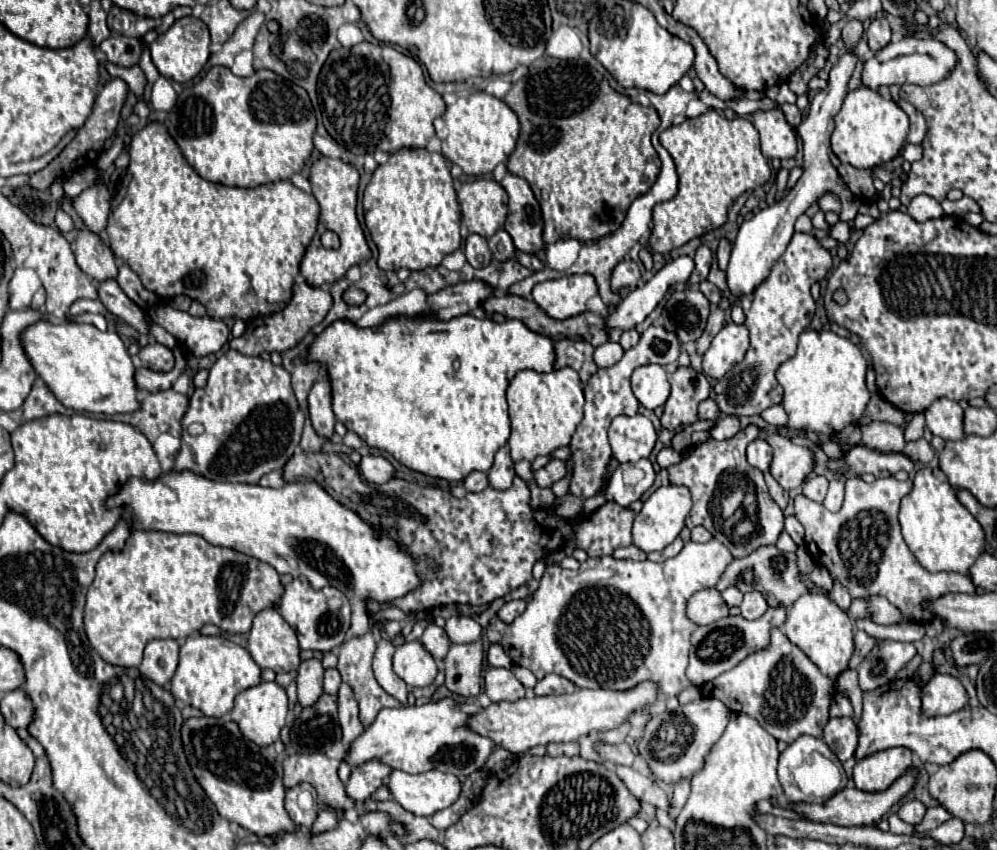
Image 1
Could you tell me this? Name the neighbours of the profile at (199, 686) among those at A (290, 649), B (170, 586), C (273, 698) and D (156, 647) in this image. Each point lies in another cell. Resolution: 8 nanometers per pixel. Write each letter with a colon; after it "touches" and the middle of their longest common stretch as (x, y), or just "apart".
A: touches (252, 658)
B: touches (190, 635)
C: touches (241, 692)
D: touches (177, 666)

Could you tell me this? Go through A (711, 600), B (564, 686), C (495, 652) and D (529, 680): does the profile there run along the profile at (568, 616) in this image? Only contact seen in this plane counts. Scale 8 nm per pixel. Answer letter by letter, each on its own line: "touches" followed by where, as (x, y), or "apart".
A: touches (686, 603)
B: touches (561, 676)
C: touches (506, 653)
D: touches (528, 670)

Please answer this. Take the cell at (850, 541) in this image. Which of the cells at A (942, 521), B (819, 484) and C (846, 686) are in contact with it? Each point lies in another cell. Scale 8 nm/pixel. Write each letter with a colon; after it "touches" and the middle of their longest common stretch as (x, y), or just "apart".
A: touches (908, 546)
B: touches (811, 498)
C: apart

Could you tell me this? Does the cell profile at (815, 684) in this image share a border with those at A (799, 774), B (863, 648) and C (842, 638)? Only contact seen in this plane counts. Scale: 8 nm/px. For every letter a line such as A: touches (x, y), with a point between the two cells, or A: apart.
A: touches (805, 734)
B: apart
C: touches (806, 656)

